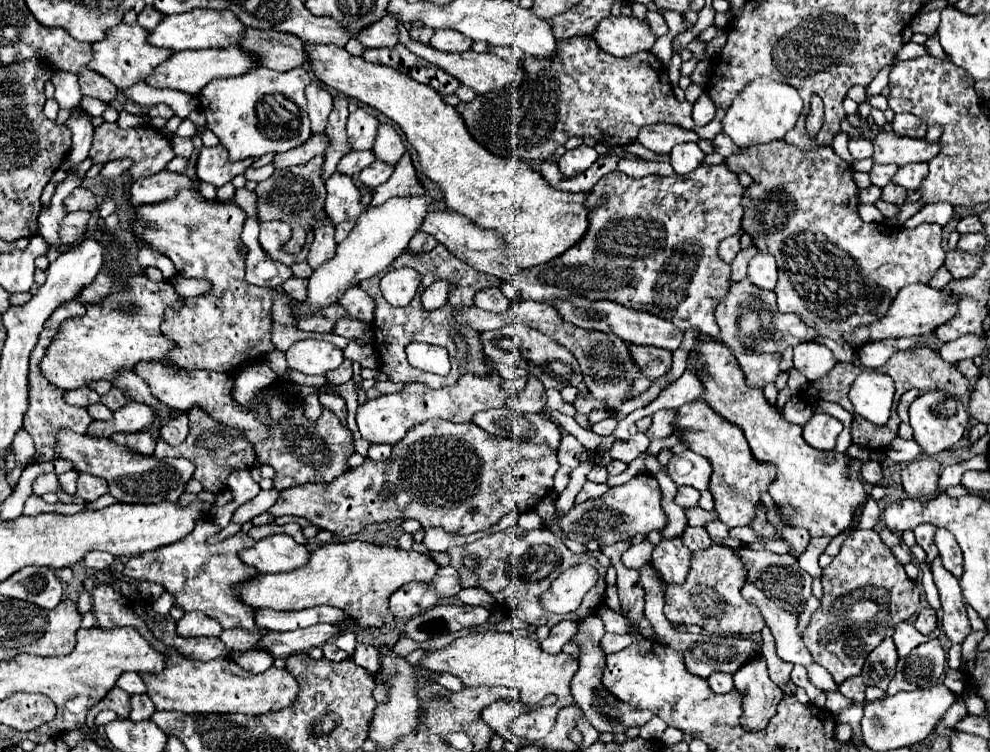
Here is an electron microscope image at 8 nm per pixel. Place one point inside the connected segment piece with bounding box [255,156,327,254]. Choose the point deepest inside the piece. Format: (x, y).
(297, 195)

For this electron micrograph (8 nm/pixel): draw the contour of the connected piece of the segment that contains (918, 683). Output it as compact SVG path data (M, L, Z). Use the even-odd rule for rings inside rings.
M931 640L927 644L913 648L909 658L901 658L897 662L897 674L884 696L893 696L897 692L911 692L919 688L931 688L943 676L945 660L947 656L939 640Z

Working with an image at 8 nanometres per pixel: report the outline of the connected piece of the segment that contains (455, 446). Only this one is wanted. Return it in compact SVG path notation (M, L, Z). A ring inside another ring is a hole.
M429 420L409 430L405 438L393 446L393 452L387 460L377 462L365 458L361 466L351 468L333 482L317 482L287 488L285 492L281 492L279 500L269 508L269 514L303 516L317 528L337 534L337 538L355 536L367 524L387 522L395 518L415 518L421 522L423 528L441 526L453 534L471 534L479 530L489 530L493 524L499 522L503 514L511 510L533 510L537 502L541 502L551 492L557 468L559 462L551 446L513 438L495 438L471 422L453 424L445 420Z

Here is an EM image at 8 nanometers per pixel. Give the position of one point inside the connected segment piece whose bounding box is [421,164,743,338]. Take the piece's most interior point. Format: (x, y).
(652, 246)

